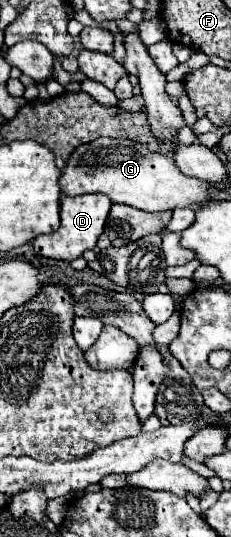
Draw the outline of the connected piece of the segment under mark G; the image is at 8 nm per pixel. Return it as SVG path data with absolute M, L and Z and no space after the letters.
M99 137L91 143L79 145L71 157L67 159L67 167L61 171L59 177L61 193L75 197L83 193L105 193L113 203L123 203L131 205L141 211L165 211L165 209L177 209L177 207L201 207L209 201L207 191L209 185L205 181L199 181L195 177L183 175L177 165L173 163L171 157L161 155L161 153L151 153L147 151L145 145L129 141L129 139L109 139L109 137Z

